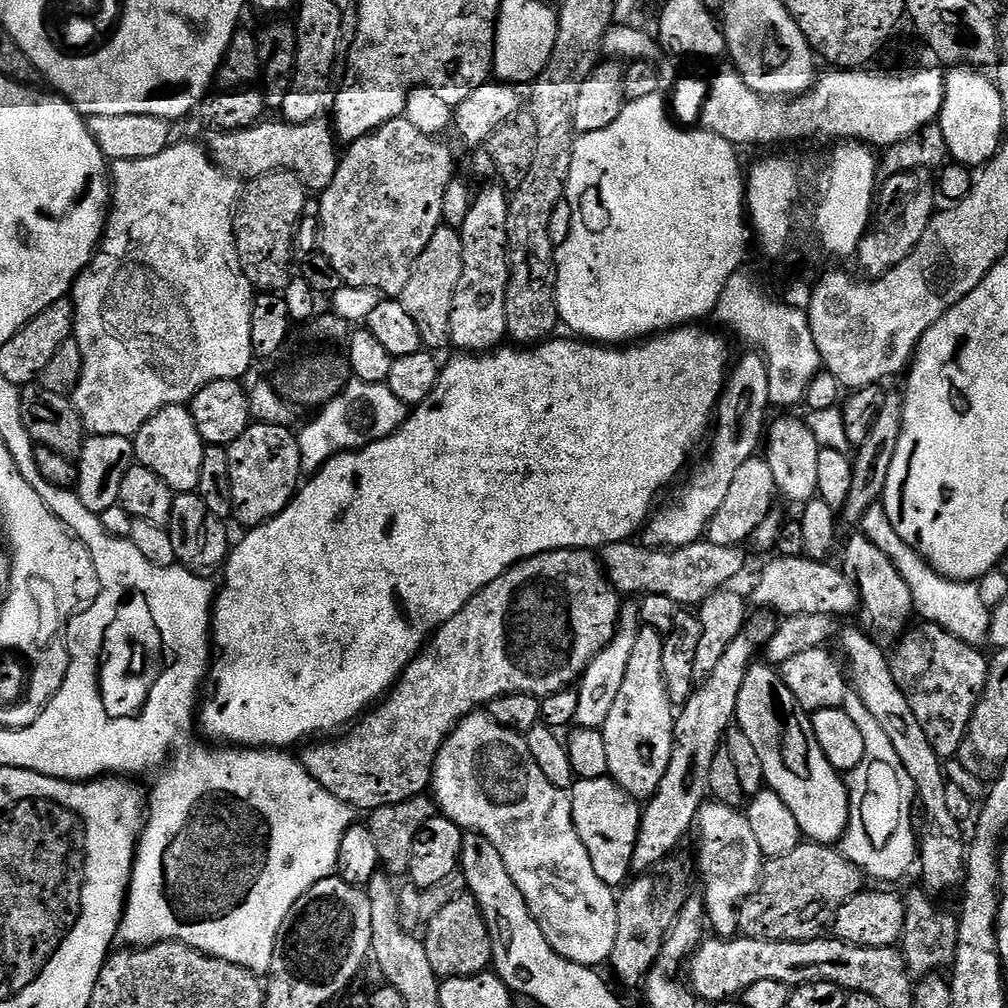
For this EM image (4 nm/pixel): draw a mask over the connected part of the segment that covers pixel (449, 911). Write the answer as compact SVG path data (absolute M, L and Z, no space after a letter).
M465 890L458 898L454 898L454 902L442 906L442 910L434 914L434 918L426 921L426 928L428 933L423 933L422 939L426 955L430 958L430 966L434 966L437 976L449 980L489 971L492 962L490 934L484 915L471 892Z

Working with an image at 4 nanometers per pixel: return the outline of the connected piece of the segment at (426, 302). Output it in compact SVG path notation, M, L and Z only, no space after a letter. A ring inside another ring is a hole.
M441 226L434 230L434 238L426 245L426 250L418 254L418 262L414 262L414 270L410 274L410 282L406 282L406 290L399 296L401 304L406 306L410 318L418 322L418 334L422 334L424 348L448 348L450 344L450 310L454 306L454 294L458 290L458 282L462 278L462 238L455 228Z

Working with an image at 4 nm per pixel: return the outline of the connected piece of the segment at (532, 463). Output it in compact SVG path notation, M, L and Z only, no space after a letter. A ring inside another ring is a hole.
M681 326L674 328L667 332L653 335L643 342L637 343L635 346L605 346L595 342L581 342L576 338L568 338L572 340L549 338L544 343L535 346L501 346L483 354L456 354L456 357L449 364L445 363L441 367L440 377L434 386L434 390L430 390L428 397L420 404L415 405L407 413L401 428L391 433L388 437L382 438L380 441L370 442L365 448L338 453L337 456L329 458L317 472L311 473L303 481L302 487L297 491L296 497L288 503L286 510L282 510L282 514L278 514L270 522L266 522L262 526L245 531L243 533L244 537L237 544L235 541L234 547L229 551L228 559L222 569L224 585L218 588L218 591L215 593L212 606L210 644L214 649L215 656L211 661L210 671L206 677L206 691L203 693L202 703L198 708L199 727L201 729L204 727L206 735L220 740L216 742L223 742L228 746L266 748L269 750L288 750L291 749L291 744L301 743L300 745L303 745L305 742L311 741L321 734L339 733L341 730L347 729L353 722L359 720L373 705L383 700L391 692L392 687L396 685L397 680L400 679L400 675L403 674L406 665L414 657L420 655L432 633L437 628L442 627L450 618L454 618L454 614L458 614L462 610L462 606L466 606L466 602L470 602L470 598L474 598L474 594L478 594L490 582L494 582L494 578L502 575L507 568L513 568L520 560L537 556L543 552L556 552L560 548L600 550L603 549L605 544L613 544L614 542L622 542L623 540L631 541L635 537L632 535L635 532L637 535L649 519L650 513L657 503L656 495L687 466L688 459L692 456L692 451L703 440L705 443L706 437L709 435L710 429L714 424L716 406L720 403L720 395L724 392L724 381L730 375L727 342L718 333L711 332L708 328L700 327L704 326Z

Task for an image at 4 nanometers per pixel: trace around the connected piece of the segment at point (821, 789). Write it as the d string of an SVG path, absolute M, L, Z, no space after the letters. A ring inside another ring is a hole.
M756 662L748 669L738 694L735 723L750 737L754 750L758 750L765 785L790 806L790 814L794 814L801 833L813 844L832 846L843 840L850 814L845 777L822 754L822 746L814 738L811 715L790 694L773 665Z

